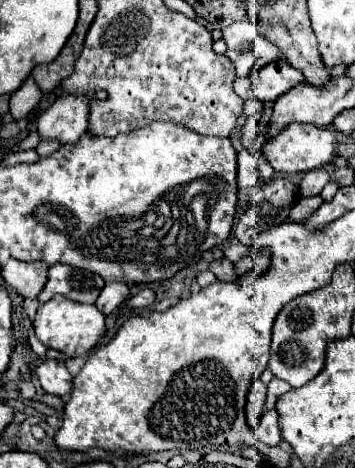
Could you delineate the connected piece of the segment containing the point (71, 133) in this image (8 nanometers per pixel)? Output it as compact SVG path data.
M64 95L38 117L38 133L42 141L58 141L60 145L74 145L86 131L88 131L86 97Z

